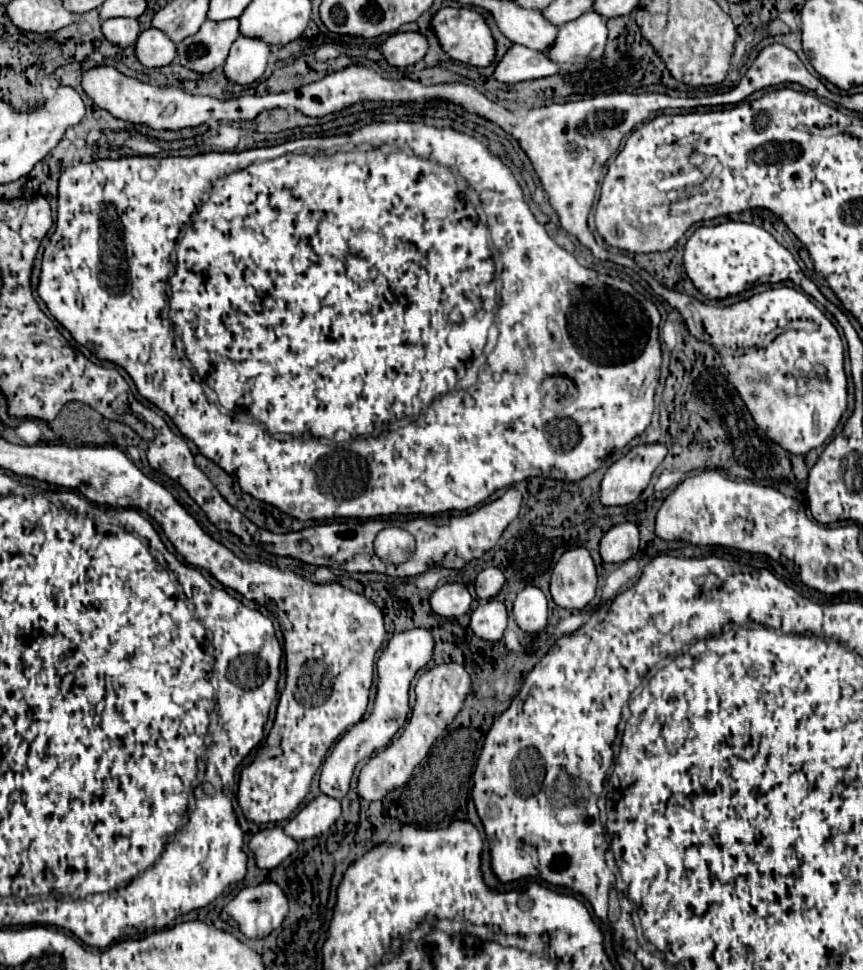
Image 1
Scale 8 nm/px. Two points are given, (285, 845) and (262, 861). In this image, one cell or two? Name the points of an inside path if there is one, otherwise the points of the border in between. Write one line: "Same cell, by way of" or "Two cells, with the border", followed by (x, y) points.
Same cell, by way of (275, 856)

